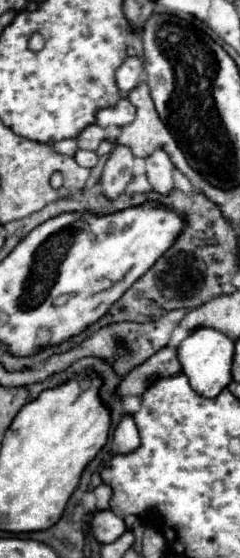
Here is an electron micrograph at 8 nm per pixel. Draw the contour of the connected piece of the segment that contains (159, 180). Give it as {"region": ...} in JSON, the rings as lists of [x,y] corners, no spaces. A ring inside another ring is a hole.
{"region":[[[155,149],[147,161],[147,179],[151,187],[159,193],[169,193],[173,189],[173,163],[163,149]]]}

